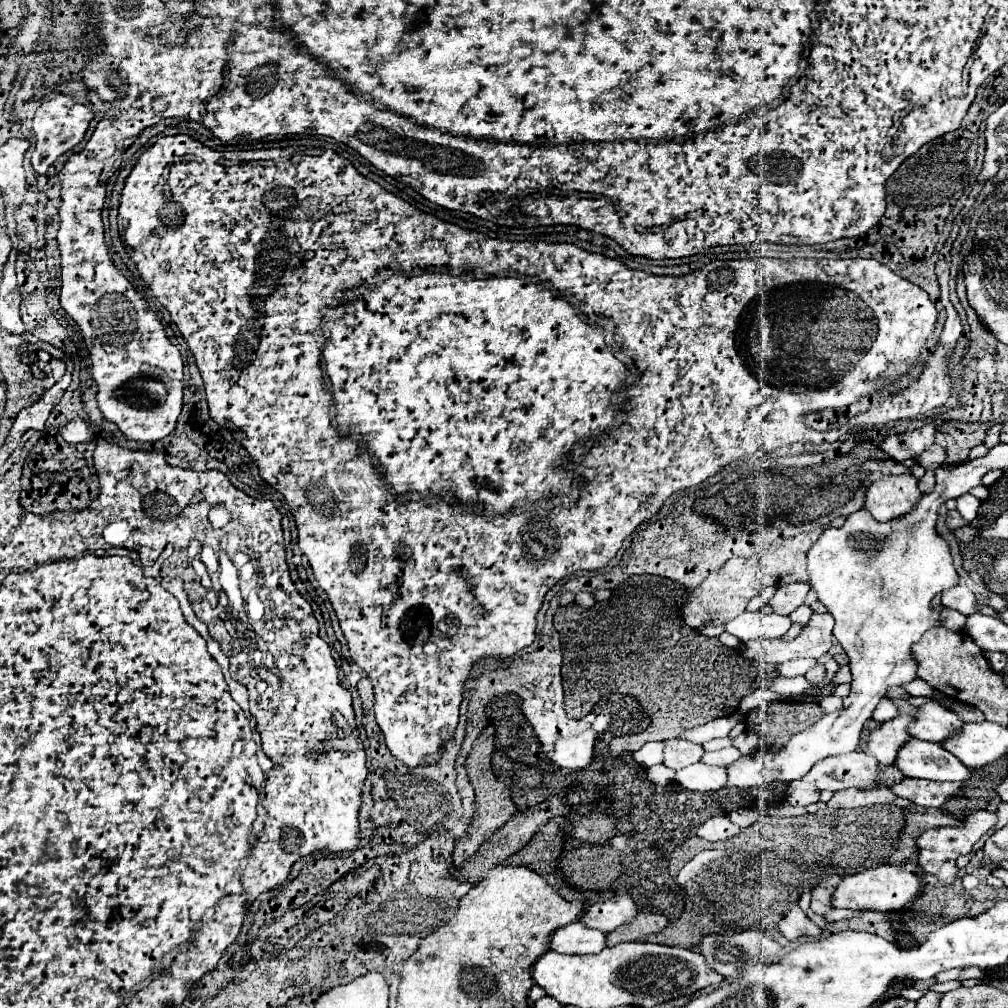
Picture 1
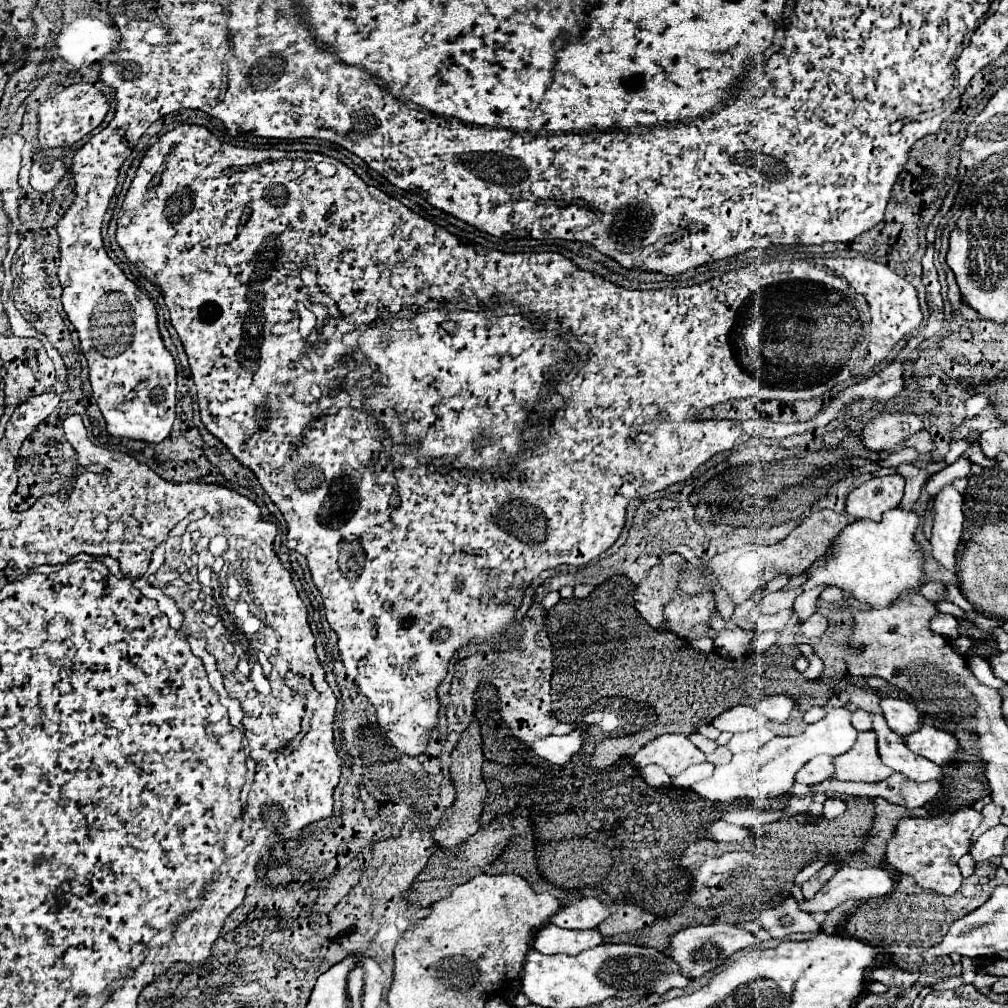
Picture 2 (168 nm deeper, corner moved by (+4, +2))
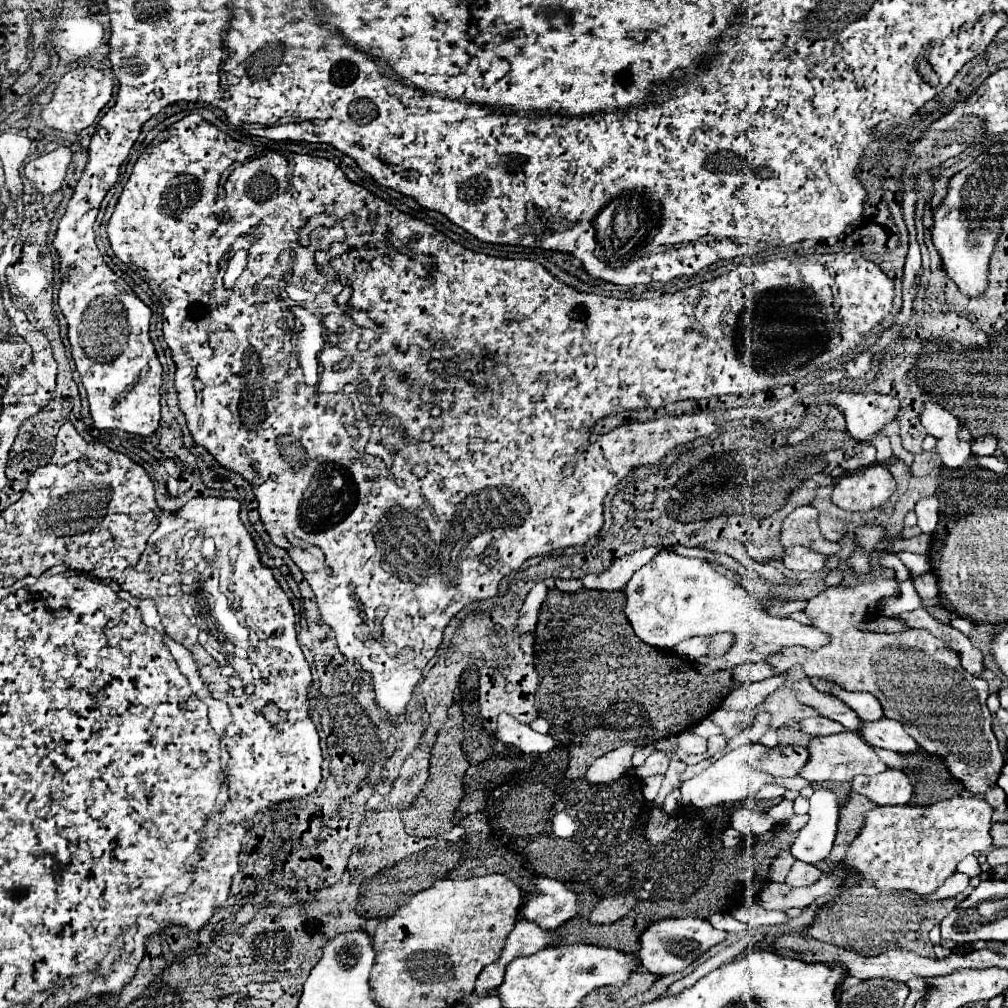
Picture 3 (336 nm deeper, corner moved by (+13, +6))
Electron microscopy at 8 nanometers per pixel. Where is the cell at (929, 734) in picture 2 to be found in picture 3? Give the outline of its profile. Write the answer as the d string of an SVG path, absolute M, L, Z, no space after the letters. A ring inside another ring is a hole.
M880 718L878 722L862 722L862 730L858 730L858 734L866 744L874 748L884 748L902 754L918 750L918 744L904 732L904 726L890 718Z

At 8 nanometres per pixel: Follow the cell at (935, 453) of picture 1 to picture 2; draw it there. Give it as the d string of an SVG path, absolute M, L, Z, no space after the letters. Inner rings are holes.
M903 448L903 450L895 450L895 452L887 454L887 456L883 456L879 460L879 464L881 466L893 466L893 468L897 468L899 464L915 464L917 458L919 458L919 452L915 448Z

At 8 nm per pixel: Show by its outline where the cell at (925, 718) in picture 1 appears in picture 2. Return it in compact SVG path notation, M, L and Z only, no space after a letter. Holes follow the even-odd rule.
M883 698L881 710L889 728L901 736L907 736L919 730L919 726L925 720L925 714L913 702L899 700L899 698Z

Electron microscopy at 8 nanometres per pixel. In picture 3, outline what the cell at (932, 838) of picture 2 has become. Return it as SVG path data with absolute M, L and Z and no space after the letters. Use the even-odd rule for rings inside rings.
M960 798L936 802L932 806L878 806L866 812L864 826L846 850L846 858L830 874L846 880L848 870L870 880L878 890L910 890L914 894L932 894L948 876L956 872L962 858L974 852L986 852L992 846L990 826L992 810L986 800Z

